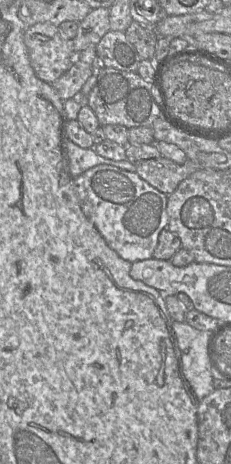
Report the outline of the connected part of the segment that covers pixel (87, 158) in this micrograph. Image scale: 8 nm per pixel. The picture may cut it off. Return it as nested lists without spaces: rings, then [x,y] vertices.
[[[64,138],[63,149],[67,160],[68,172],[72,178],[76,178],[90,168],[100,164],[115,166],[128,172],[136,172],[137,167],[127,159],[116,161],[104,158],[98,155],[94,148],[81,148],[66,138]]]

